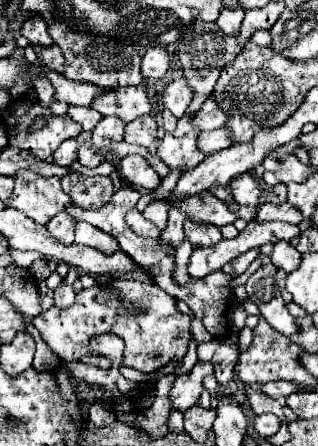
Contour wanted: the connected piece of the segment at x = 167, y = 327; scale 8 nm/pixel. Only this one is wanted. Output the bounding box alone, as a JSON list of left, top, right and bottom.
[33,279,191,373]

